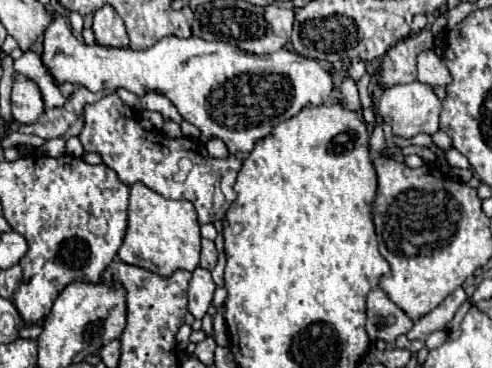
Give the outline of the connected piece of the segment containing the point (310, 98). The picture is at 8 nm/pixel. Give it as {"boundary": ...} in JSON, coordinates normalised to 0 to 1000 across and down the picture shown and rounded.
{"boundary":[[[110,43],[110,60],[89,87],[85,168],[118,228],[142,223],[199,250],[207,223],[220,245],[256,239],[280,261],[325,250],[350,272],[378,332],[407,353],[411,386],[447,375],[467,418],[504,418],[565,332],[602,315],[618,288],[659,283],[679,239],[671,196],[642,163],[606,152],[606,141],[585,130],[553,147],[504,147],[472,120],[419,114],[411,103],[370,109],[358,98],[337,98],[297,136],[171,125],[171,114],[150,103],[126,43]]]}

